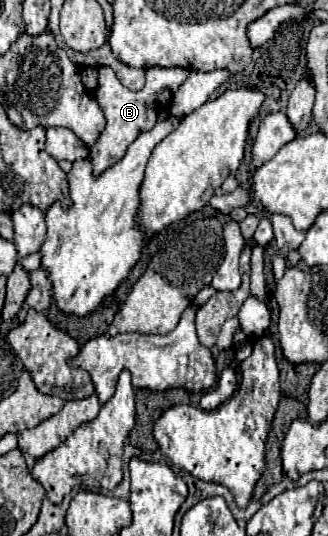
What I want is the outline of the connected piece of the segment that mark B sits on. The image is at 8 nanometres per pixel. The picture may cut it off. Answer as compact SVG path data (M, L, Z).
M100 66L98 72L100 72L100 76L98 76L98 88L94 92L94 98L98 100L98 104L102 106L102 110L106 114L106 128L100 134L100 138L90 146L90 162L94 166L94 172L102 174L108 166L118 162L126 154L126 148L138 138L140 132L146 132L156 124L158 110L168 104L172 94L178 90L178 86L190 74L190 70L186 70L186 68L158 68L158 66L148 68L146 70L146 84L140 92L128 90L116 78L114 70L108 66Z

